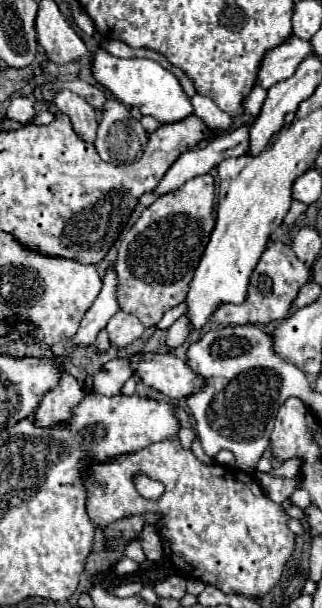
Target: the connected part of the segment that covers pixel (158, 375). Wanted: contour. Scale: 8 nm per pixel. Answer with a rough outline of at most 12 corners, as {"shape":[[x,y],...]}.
{"shape":[[135,353],[133,375],[171,399],[201,387],[173,353]]}

